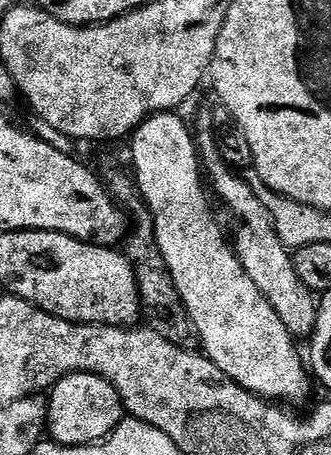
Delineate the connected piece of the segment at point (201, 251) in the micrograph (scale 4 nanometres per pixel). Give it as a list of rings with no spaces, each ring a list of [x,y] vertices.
[[[174,111],[157,112],[147,117],[138,128],[135,129],[130,137],[131,143],[131,160],[135,163],[133,167],[133,179],[138,187],[140,196],[143,197],[143,203],[149,209],[151,217],[155,220],[155,241],[161,250],[161,258],[165,258],[165,266],[169,266],[169,274],[173,278],[173,282],[177,286],[177,294],[181,294],[181,302],[187,307],[187,313],[193,325],[194,335],[199,336],[199,340],[203,343],[202,351],[208,360],[211,360],[224,372],[229,378],[233,378],[243,388],[250,389],[256,395],[265,397],[268,401],[279,402],[275,400],[303,400],[311,392],[312,377],[309,375],[308,365],[299,357],[299,348],[296,337],[292,336],[290,330],[285,326],[285,322],[281,322],[281,318],[277,318],[277,310],[273,310],[273,306],[269,306],[269,302],[261,294],[261,290],[257,290],[257,286],[253,286],[253,282],[249,278],[249,274],[245,274],[245,270],[241,266],[241,262],[235,256],[235,249],[232,241],[223,233],[221,225],[215,221],[215,212],[211,209],[212,197],[209,195],[208,189],[205,187],[205,176],[201,171],[199,162],[199,150],[195,146],[195,137],[192,129],[187,129],[187,124],[181,117],[175,116]]]

